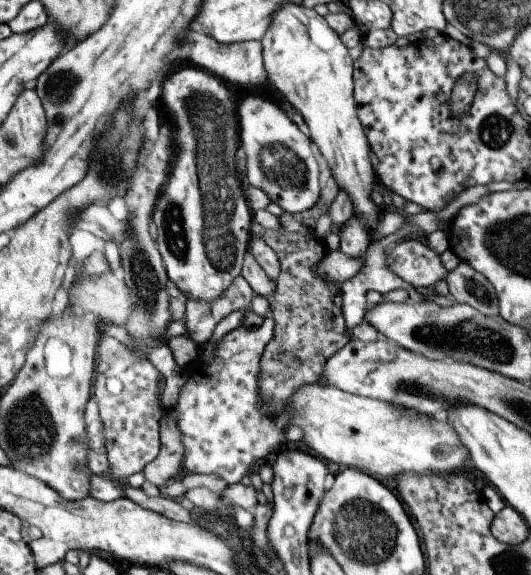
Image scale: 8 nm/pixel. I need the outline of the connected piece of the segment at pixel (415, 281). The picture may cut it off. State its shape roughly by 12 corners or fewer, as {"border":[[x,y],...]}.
{"border":[[400,240],[386,263],[416,289],[446,277],[438,255]]}

